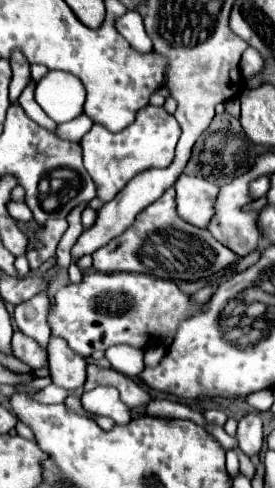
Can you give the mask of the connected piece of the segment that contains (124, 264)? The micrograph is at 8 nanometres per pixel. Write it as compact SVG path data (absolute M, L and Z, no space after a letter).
M168 188L160 196L160 216L158 208L154 204L146 206L134 220L122 236L116 236L92 254L92 268L96 272L140 272L140 274L152 274L158 278L170 278L170 280L202 280L212 278L220 270L228 268L238 260L234 252L230 252L226 246L222 246L208 230L192 228L192 224L184 222L176 212L176 192L174 188Z

